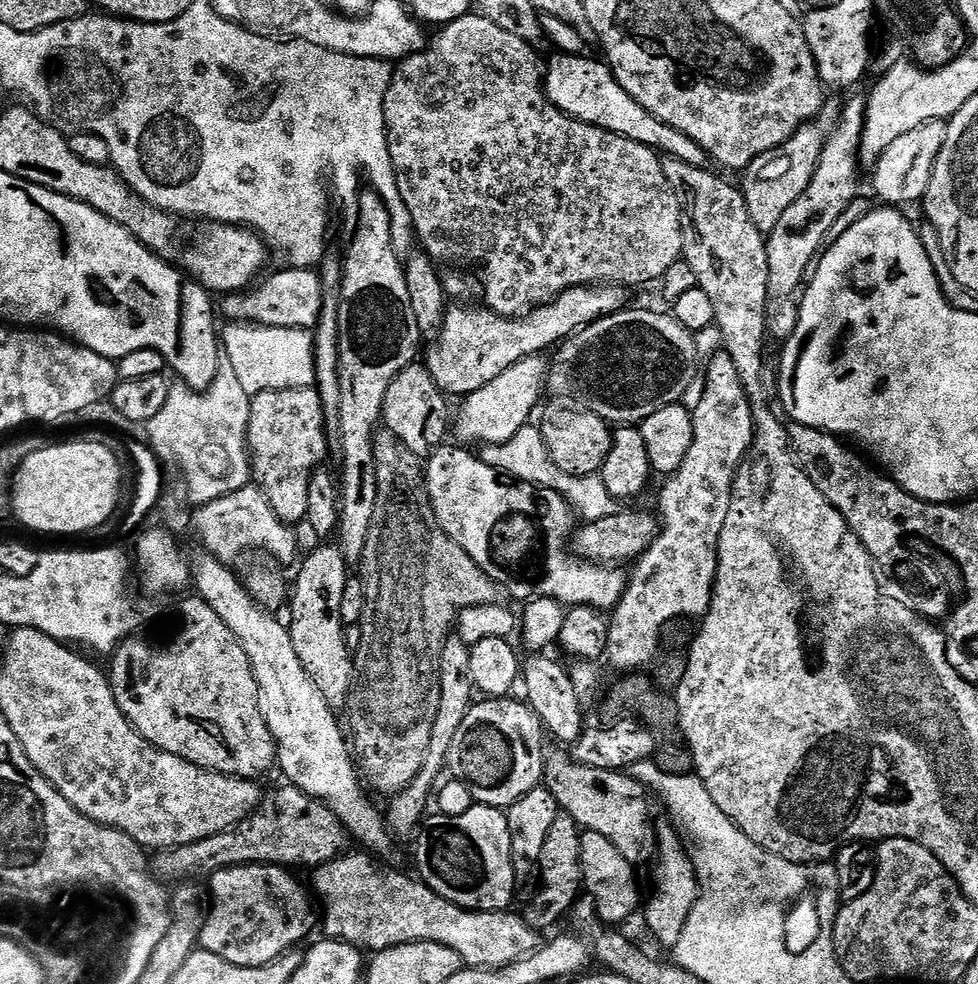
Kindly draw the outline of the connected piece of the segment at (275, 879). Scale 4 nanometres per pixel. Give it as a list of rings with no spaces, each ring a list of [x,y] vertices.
[[[243,864],[237,868],[224,868],[220,872],[213,872],[210,877],[210,883],[212,883],[212,905],[209,908],[207,905],[206,915],[203,917],[200,925],[199,947],[210,954],[218,954],[218,958],[222,958],[234,966],[242,966],[243,968],[266,966],[270,962],[277,960],[282,953],[293,951],[299,945],[296,943],[308,932],[308,900],[310,904],[310,892],[305,885],[303,888],[288,872],[291,871],[279,864]]]

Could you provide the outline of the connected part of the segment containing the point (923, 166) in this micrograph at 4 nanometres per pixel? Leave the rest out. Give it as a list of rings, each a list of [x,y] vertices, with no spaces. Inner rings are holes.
[[[934,119],[928,124],[918,126],[902,138],[897,138],[885,152],[881,154],[876,167],[871,169],[872,188],[881,205],[905,206],[923,201],[924,192],[930,186],[930,174],[934,170],[934,162],[938,162],[938,154],[942,150],[942,142],[946,140],[947,123]]]

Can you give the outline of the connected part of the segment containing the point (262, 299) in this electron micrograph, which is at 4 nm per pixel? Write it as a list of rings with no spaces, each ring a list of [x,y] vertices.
[[[288,266],[285,272],[276,272],[266,280],[259,281],[260,288],[253,287],[251,290],[241,290],[223,297],[219,301],[218,312],[221,317],[225,316],[225,321],[233,324],[257,324],[260,328],[285,328],[286,330],[298,330],[299,328],[315,329],[322,306],[324,305],[324,287],[320,281],[319,271],[310,269],[308,266]]]

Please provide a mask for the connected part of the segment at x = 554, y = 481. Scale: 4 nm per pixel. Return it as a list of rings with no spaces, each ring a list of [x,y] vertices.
[[[526,427],[518,434],[514,434],[514,438],[510,438],[504,444],[493,444],[485,447],[482,452],[482,459],[496,469],[497,473],[507,474],[513,481],[554,490],[568,501],[571,511],[577,517],[580,515],[581,521],[587,522],[606,518],[618,511],[618,501],[606,490],[606,486],[600,481],[599,475],[571,476],[554,466],[554,462],[548,458],[548,451],[544,448],[544,439],[539,427]]]

